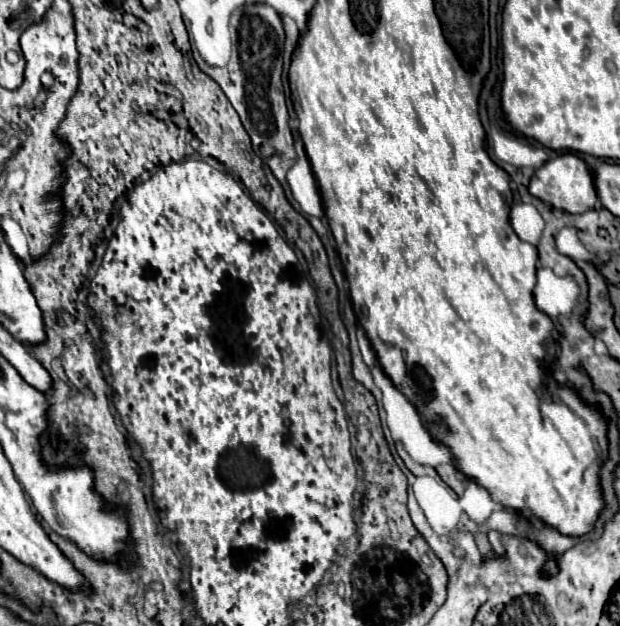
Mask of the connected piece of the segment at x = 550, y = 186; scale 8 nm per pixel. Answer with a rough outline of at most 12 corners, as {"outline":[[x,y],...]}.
{"outline":[[574,153],[536,169],[530,193],[566,213],[598,203],[594,173]]}

